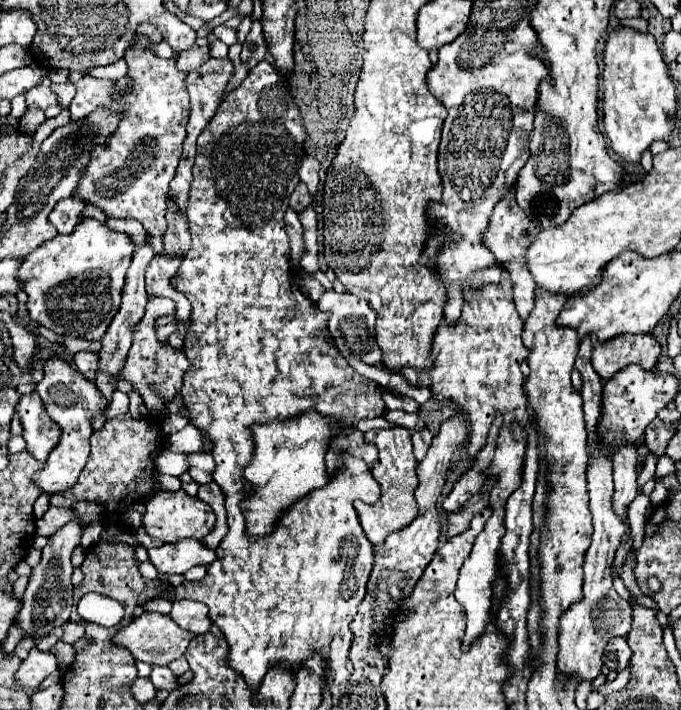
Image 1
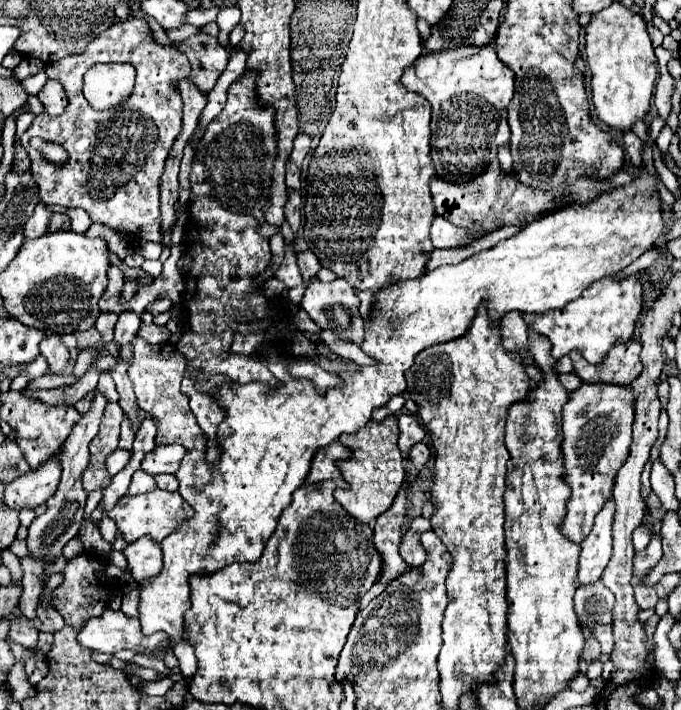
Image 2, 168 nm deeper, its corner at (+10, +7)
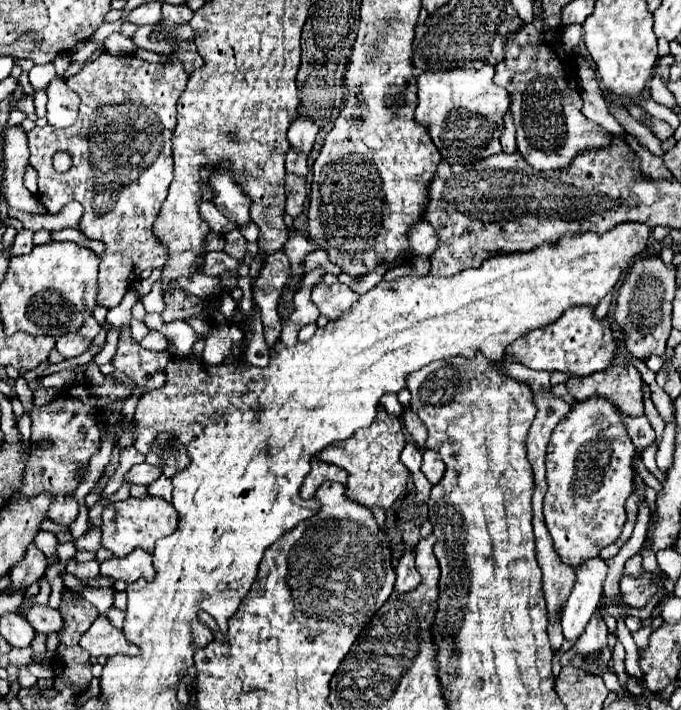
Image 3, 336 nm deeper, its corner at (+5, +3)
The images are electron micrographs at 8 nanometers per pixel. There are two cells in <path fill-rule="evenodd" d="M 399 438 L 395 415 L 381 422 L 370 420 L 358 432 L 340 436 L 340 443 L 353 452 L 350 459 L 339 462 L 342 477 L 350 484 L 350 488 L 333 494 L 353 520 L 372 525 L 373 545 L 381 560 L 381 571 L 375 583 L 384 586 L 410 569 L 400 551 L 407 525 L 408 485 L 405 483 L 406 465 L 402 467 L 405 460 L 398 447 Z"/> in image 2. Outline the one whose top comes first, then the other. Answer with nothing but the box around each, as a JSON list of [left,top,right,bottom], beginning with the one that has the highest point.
[[333,415,406,525],[372,484,410,586]]

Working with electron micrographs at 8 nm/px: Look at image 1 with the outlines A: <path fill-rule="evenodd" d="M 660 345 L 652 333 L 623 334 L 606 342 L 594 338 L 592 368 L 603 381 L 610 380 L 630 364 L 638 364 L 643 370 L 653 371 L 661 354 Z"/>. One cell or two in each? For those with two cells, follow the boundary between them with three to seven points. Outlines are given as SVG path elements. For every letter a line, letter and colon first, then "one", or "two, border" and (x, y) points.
A: one

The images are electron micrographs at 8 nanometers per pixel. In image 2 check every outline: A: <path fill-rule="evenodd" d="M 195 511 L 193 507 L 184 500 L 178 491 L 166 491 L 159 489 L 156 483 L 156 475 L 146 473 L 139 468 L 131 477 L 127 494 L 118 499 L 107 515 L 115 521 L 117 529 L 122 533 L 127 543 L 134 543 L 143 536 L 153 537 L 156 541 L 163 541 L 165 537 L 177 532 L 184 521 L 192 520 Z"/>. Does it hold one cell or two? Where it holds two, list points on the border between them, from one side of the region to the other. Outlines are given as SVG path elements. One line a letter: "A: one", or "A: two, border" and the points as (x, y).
A: two, border (157, 488), (133, 495), (127, 494)

